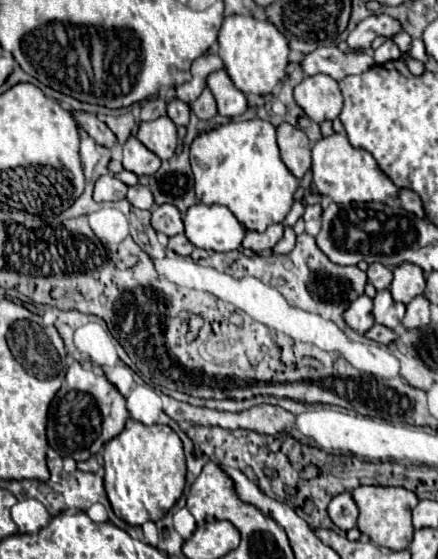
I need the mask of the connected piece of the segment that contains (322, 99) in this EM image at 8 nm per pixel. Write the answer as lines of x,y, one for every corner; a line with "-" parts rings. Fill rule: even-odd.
323,73
303,79
303,83
295,87
295,101
315,123
333,121
339,117
343,105
337,81

